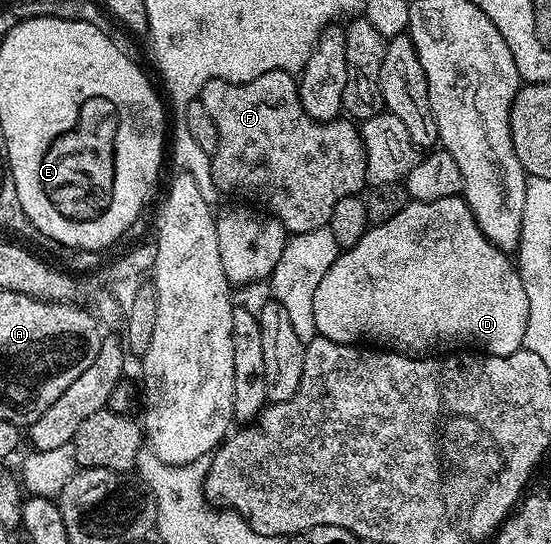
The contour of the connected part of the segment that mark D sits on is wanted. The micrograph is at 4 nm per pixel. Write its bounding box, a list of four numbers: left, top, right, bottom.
[312,196,528,357]

